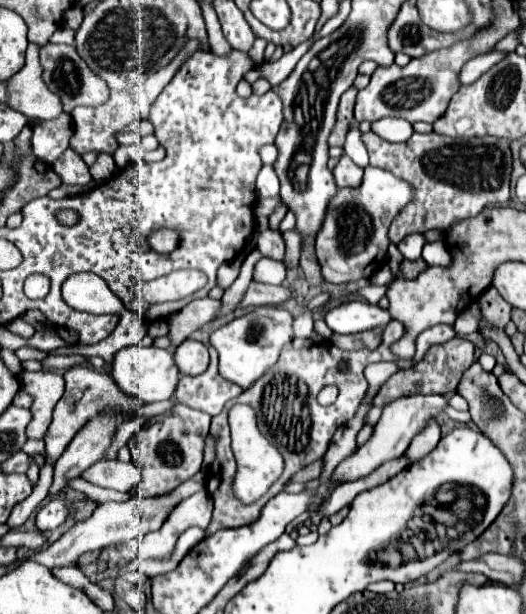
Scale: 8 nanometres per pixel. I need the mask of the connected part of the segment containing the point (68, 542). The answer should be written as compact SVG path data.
M198 471L186 483L182 483L180 487L176 487L174 491L170 491L170 493L166 493L162 497L154 497L154 499L138 499L138 497L132 497L132 499L128 499L124 503L100 503L96 507L96 511L92 513L90 519L86 519L82 523L76 523L56 543L52 543L50 547L34 553L30 559L34 559L36 563L46 565L48 569L54 569L54 567L64 567L64 565L74 563L86 551L104 549L104 547L126 543L126 541L132 541L132 539L142 539L146 533L158 531L162 527L162 523L166 521L166 517L170 515L170 511L180 501L184 501L190 495L194 495L198 491L204 491L204 489L206 489L206 475L204 475L204 471Z

